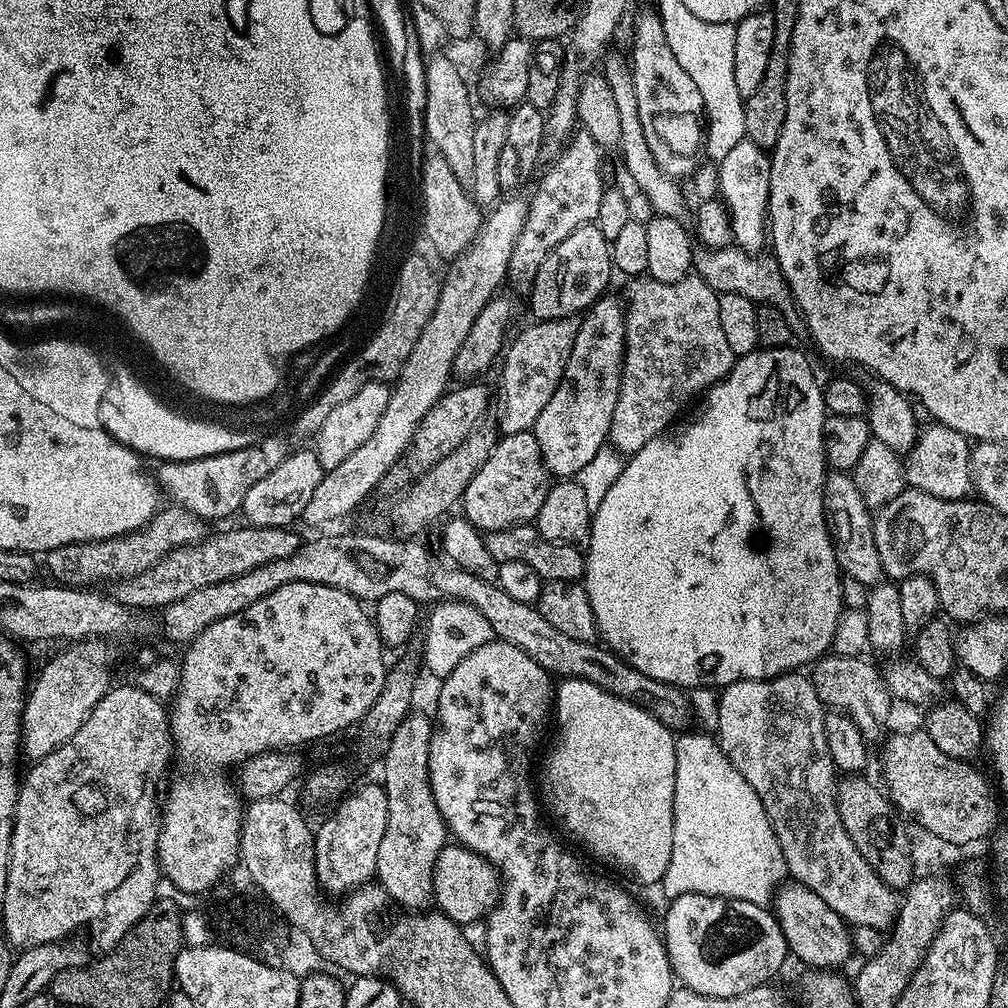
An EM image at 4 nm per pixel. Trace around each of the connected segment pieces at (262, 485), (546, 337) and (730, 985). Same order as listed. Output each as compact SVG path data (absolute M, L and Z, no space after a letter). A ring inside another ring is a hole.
M315 451L296 452L284 457L283 462L278 466L274 466L274 470L270 470L270 474L266 474L266 478L261 478L259 482L254 482L254 486L250 486L250 491L246 493L246 498L242 502L240 512L245 516L247 523L254 528L286 528L295 525L295 520L299 521L306 510L306 502L310 502L310 498L314 498L314 490L318 490L318 482L322 482L324 477L324 468L318 462Z
M567 316L561 320L532 322L529 328L511 337L499 365L500 392L504 395L504 405L500 408L498 419L500 436L535 429L538 414L546 410L546 402L554 398L554 390L558 390L562 382L566 362L570 362L570 350L574 350L574 338L579 329L580 320Z
M682 894L671 897L668 909L664 912L662 939L672 975L683 987L691 992L714 998L734 998L767 985L771 976L780 972L784 959L789 959L788 943L780 929L775 915L765 905L741 900L724 900L721 896L706 894Z

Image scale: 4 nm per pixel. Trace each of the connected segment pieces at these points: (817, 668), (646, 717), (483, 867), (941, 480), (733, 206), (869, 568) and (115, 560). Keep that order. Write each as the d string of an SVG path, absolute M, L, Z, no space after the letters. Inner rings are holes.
M825 654L811 665L810 679L820 701L829 709L854 718L865 740L880 742L885 739L884 723L892 712L894 699L884 684L881 669L876 669L868 658Z
M564 678L555 685L554 688L554 724L556 720L556 741L552 744L552 749L548 752L548 757L544 760L544 765L539 765L538 768L538 796L542 801L543 807L593 856L596 860L601 860L608 868L617 868L620 872L625 872L628 876L633 876L640 884L656 884L659 885L663 881L664 875L666 874L666 866L670 866L670 850L674 846L674 770L676 769L676 759L674 758L674 750L676 749L676 736L674 735L673 729L664 725L662 722L655 717L654 713L650 712L644 705L633 702L631 700L623 700L618 698L614 694L610 694L606 690L600 689L598 686L594 686L594 682L586 680L574 680L571 678Z
M455 842L445 844L438 854L432 871L432 898L435 907L449 916L455 924L469 926L475 920L483 921L492 907L500 900L502 881L491 862L464 845Z
M929 423L929 428L919 433L916 445L906 453L904 460L904 479L907 487L917 488L926 494L934 494L934 498L947 500L965 499L973 491L972 475L970 474L970 454L972 453L968 437L958 434L958 430L950 430L945 424Z
M746 138L718 162L719 197L731 216L735 245L746 252L757 253L766 244L771 157L769 153Z
M829 471L824 483L824 513L841 573L867 586L881 583L884 567L880 561L878 546L874 546L874 530L872 529L874 512L862 498L862 494L858 494L856 484L849 473Z
M164 506L145 528L136 532L127 532L124 536L115 536L109 540L69 542L43 553L42 568L52 575L49 577L55 583L70 588L104 586L100 584L129 580L132 576L142 574L142 570L154 566L154 562L158 562L175 548L200 543L206 536L204 528L205 521L190 510L179 506Z

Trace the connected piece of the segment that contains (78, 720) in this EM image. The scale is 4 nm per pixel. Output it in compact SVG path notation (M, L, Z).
M100 638L69 643L65 652L58 653L37 676L35 673L24 701L22 721L22 752L29 761L46 758L74 738L78 726L86 722L90 710L108 692L113 683L112 652L104 644Z

